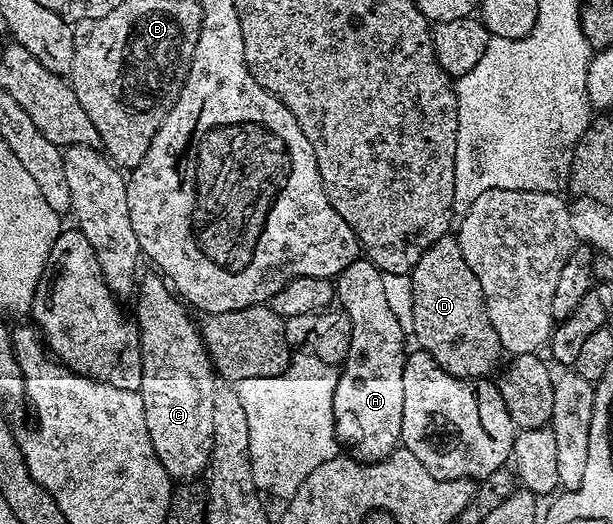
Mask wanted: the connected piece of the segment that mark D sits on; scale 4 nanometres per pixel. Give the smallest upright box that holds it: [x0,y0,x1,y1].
[409,233,504,378]

